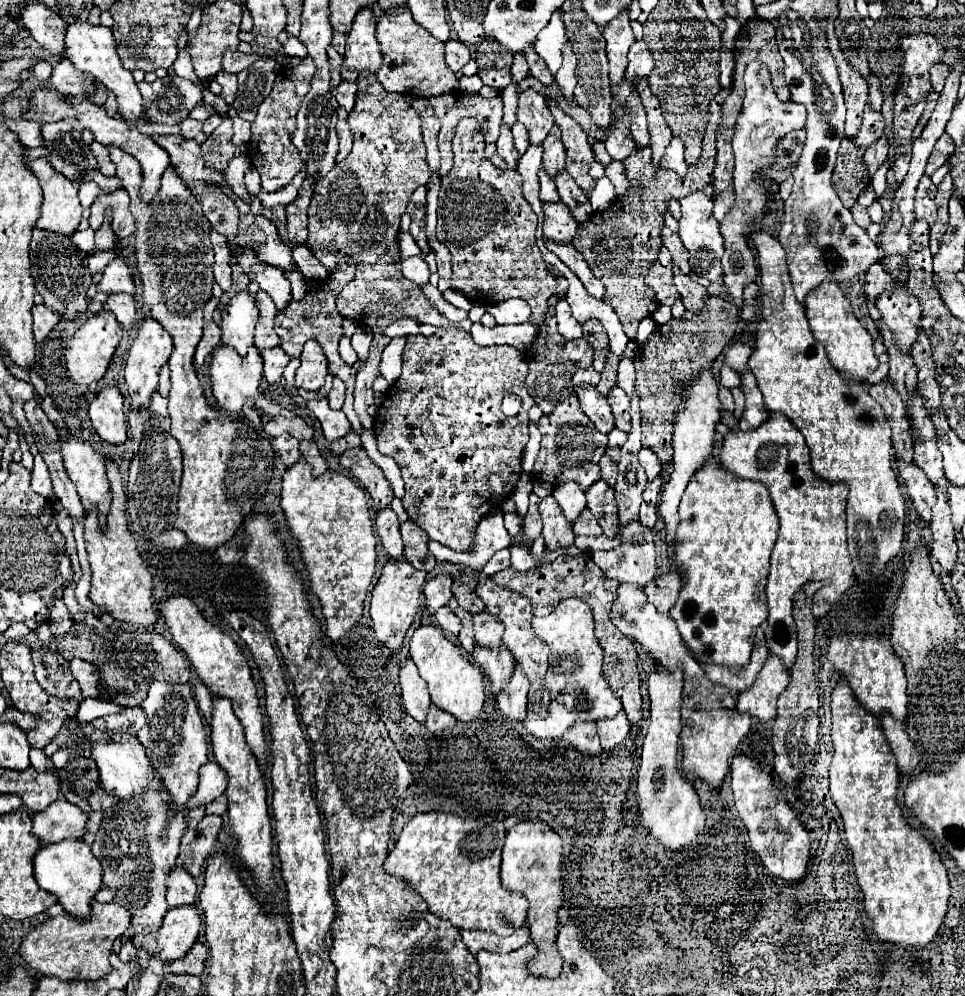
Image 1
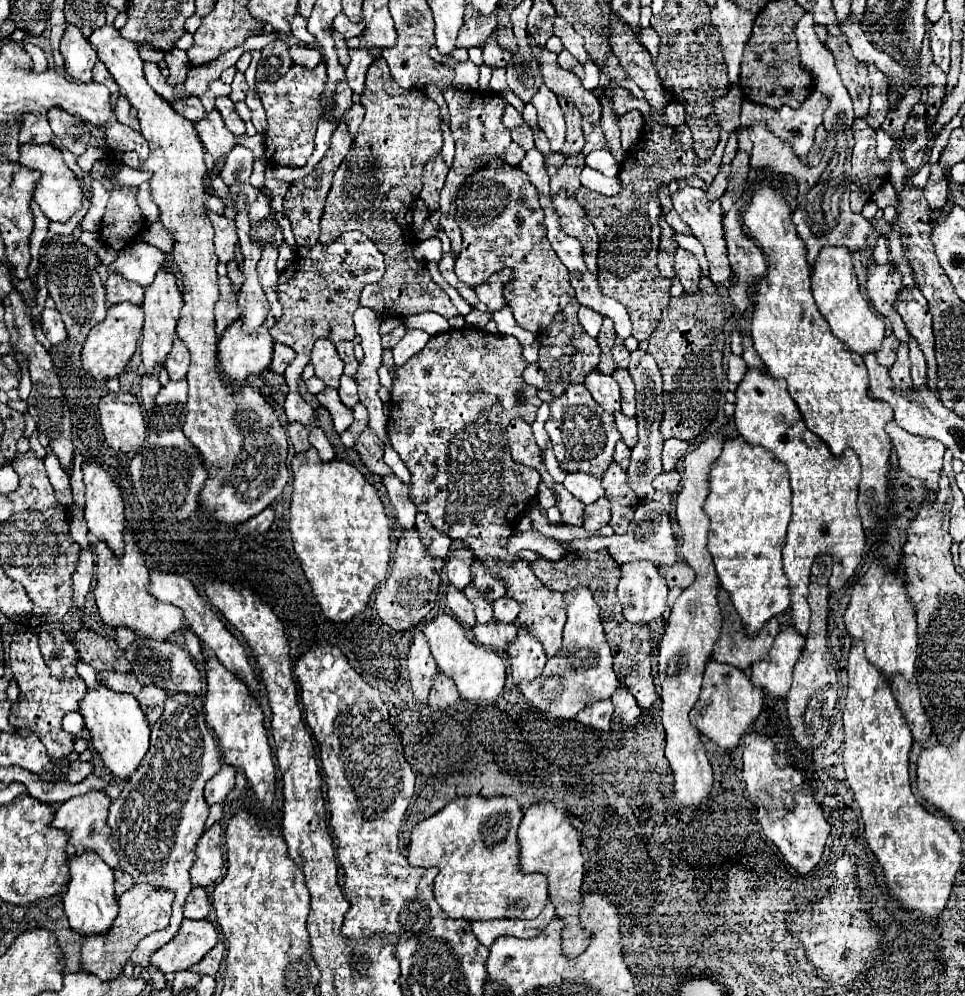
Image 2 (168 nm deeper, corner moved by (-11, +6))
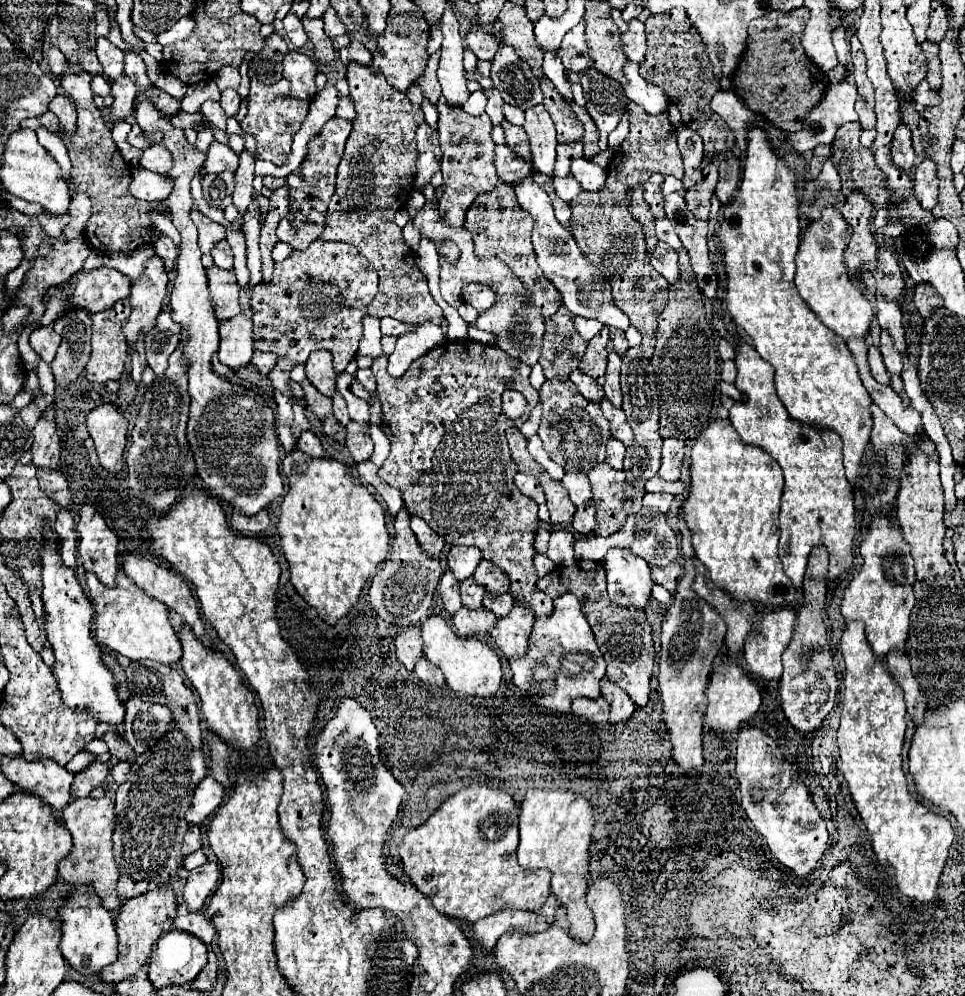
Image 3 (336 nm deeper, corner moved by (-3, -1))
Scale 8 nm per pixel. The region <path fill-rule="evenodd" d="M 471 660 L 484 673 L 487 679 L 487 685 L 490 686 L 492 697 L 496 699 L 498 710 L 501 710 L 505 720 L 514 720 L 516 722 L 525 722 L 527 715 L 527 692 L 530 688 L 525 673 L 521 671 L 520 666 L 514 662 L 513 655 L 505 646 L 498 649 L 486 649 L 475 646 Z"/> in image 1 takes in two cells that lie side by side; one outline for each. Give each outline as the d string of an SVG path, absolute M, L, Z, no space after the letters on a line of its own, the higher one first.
M475 646L471 660L484 673L487 685L490 686L492 697L497 699L498 695L510 681L510 675L514 672L516 662L513 655L505 646L498 649L486 649Z
M515 664L509 683L496 699L498 710L501 710L505 720L514 720L519 723L525 722L529 688L530 682L525 677L525 673L521 671L518 664Z

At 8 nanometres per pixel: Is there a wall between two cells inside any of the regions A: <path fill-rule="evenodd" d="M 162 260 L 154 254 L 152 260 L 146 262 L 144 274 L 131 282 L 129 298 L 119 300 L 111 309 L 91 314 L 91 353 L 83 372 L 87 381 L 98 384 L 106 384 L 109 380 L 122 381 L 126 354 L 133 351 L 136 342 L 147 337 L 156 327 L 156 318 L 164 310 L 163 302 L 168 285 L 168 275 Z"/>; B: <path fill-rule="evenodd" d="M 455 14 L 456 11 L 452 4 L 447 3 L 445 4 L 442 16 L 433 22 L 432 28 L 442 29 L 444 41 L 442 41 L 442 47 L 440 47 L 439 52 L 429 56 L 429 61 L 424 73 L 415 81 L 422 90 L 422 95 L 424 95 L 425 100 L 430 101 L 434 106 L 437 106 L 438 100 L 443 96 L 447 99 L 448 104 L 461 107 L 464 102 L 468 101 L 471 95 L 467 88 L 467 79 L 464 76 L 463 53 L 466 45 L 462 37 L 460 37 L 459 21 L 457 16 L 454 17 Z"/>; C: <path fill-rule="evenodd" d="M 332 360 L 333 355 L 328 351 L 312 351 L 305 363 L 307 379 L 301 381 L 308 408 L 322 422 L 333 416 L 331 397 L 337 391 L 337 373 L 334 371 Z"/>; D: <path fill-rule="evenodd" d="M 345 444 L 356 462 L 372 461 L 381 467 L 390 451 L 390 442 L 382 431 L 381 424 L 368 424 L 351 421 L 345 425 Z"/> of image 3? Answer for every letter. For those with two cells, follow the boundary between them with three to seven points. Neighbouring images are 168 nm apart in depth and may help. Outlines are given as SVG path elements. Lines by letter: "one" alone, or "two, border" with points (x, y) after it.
A: two, border (129, 298), (130, 313), (123, 324), (122, 331), (130, 349)
B: two, border (439, 52), (436, 78), (442, 95)
C: two, border (307, 377), (307, 380), (315, 388), (330, 398)
D: two, border (370, 424), (369, 434), (372, 442), (370, 459)

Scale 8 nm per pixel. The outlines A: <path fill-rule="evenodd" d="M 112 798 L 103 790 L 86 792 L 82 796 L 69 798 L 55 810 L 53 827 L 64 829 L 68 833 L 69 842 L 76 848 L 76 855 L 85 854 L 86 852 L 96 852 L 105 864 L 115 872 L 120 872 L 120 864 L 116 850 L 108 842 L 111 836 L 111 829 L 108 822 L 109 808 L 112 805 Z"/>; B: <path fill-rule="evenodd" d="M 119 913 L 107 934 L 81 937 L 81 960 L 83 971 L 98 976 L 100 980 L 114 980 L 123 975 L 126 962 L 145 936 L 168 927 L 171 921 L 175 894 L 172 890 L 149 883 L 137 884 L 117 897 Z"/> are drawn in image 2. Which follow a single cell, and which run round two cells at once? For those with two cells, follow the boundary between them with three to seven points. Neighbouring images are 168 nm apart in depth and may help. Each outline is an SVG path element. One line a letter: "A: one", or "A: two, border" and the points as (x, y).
A: one
B: one

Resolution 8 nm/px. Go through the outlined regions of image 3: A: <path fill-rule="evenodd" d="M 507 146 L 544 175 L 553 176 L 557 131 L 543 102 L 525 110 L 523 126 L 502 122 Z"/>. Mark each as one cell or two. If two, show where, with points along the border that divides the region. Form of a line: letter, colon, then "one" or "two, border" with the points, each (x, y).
A: two, border (523, 126), (522, 128), (527, 135), (532, 155), (532, 164)

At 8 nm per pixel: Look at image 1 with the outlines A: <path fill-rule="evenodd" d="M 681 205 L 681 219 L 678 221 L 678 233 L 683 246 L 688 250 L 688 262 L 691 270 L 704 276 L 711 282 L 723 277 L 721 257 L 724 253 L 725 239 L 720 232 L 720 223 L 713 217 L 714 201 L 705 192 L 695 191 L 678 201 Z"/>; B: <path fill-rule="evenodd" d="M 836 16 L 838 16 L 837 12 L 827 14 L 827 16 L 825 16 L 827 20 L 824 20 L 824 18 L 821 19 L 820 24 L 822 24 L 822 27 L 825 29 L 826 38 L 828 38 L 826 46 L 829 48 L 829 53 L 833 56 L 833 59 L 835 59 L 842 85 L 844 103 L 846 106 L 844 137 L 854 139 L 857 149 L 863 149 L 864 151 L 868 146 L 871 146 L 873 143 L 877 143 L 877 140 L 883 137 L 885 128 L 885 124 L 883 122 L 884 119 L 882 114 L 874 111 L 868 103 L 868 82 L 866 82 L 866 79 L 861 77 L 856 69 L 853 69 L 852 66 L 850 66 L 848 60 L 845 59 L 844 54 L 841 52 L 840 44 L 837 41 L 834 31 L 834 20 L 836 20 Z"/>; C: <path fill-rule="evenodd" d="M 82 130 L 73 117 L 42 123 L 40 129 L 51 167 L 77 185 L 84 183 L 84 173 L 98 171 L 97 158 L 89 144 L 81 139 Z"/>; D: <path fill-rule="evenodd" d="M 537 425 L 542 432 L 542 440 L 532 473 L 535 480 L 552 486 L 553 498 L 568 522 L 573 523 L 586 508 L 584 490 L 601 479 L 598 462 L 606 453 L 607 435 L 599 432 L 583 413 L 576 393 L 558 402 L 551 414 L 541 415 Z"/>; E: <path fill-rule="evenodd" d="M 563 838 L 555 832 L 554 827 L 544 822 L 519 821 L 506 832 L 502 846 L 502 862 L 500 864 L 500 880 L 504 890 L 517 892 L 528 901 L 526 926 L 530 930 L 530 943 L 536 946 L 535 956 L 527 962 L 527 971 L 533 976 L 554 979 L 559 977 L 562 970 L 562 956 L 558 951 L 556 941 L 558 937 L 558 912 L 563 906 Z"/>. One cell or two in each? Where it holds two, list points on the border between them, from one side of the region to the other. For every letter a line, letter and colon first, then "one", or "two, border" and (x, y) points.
A: one
B: two, border (868, 103), (861, 114), (860, 126), (854, 139)
C: one
D: two, border (552, 486), (565, 481), (574, 481), (583, 491)
E: one

